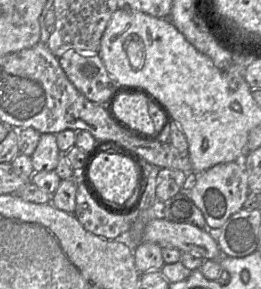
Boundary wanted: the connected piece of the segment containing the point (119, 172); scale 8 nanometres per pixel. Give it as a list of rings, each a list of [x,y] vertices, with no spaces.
[[[116,154],[97,155],[89,166],[88,175],[105,198],[116,202],[126,200],[136,183],[133,162]]]

